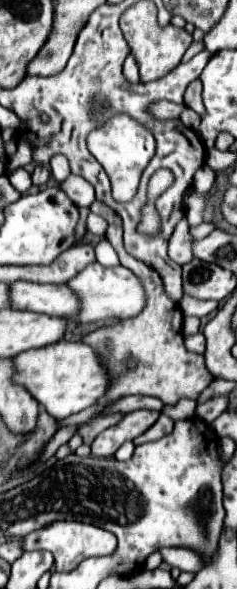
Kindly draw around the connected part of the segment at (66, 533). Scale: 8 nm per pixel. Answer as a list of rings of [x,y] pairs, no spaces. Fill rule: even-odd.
[[[55,521],[43,529],[37,529],[23,539],[23,549],[45,549],[53,553],[55,559],[55,571],[73,571],[83,559],[95,557],[95,555],[107,555],[117,547],[117,539],[113,533],[79,521]]]

